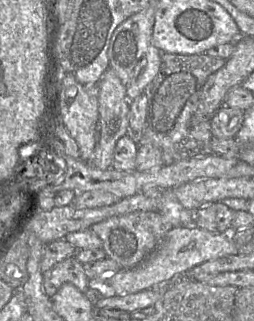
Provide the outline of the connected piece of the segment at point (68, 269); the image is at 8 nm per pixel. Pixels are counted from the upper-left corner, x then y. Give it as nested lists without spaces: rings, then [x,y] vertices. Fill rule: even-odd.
[[[75,256],[64,259],[55,264],[51,269],[43,273],[43,290],[51,298],[64,283],[73,284],[84,293],[88,289],[88,278]]]

